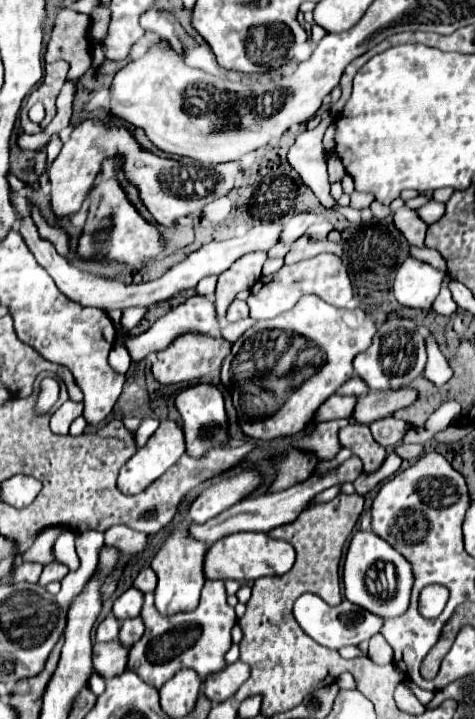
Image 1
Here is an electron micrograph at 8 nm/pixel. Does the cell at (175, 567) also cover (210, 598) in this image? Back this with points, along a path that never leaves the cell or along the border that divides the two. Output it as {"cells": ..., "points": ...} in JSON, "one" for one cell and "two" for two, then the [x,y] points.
{"cells":"two","points":[[154,592],[155,606],[160,615],[172,616],[179,612],[190,612],[199,605],[200,593],[206,579]]}

